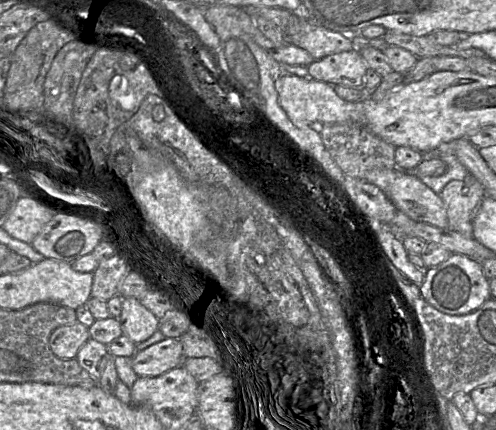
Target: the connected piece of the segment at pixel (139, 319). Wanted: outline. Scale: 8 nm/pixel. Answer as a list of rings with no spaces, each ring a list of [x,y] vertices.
[[[135,297],[122,298],[118,321],[123,335],[135,344],[147,340],[158,330],[158,319]]]

